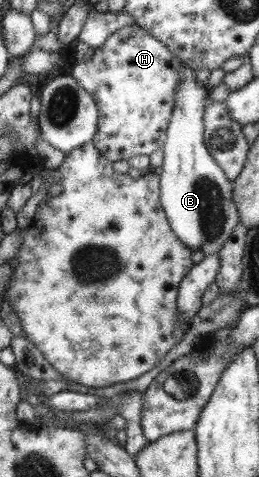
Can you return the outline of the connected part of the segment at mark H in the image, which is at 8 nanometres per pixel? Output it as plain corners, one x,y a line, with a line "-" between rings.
132,23
117,28
111,36
107,36
99,48
93,49
91,60
72,66
70,76
97,105
93,146
110,163
126,161
135,155
149,156
155,150
163,150
175,91
181,81
178,62
163,43

